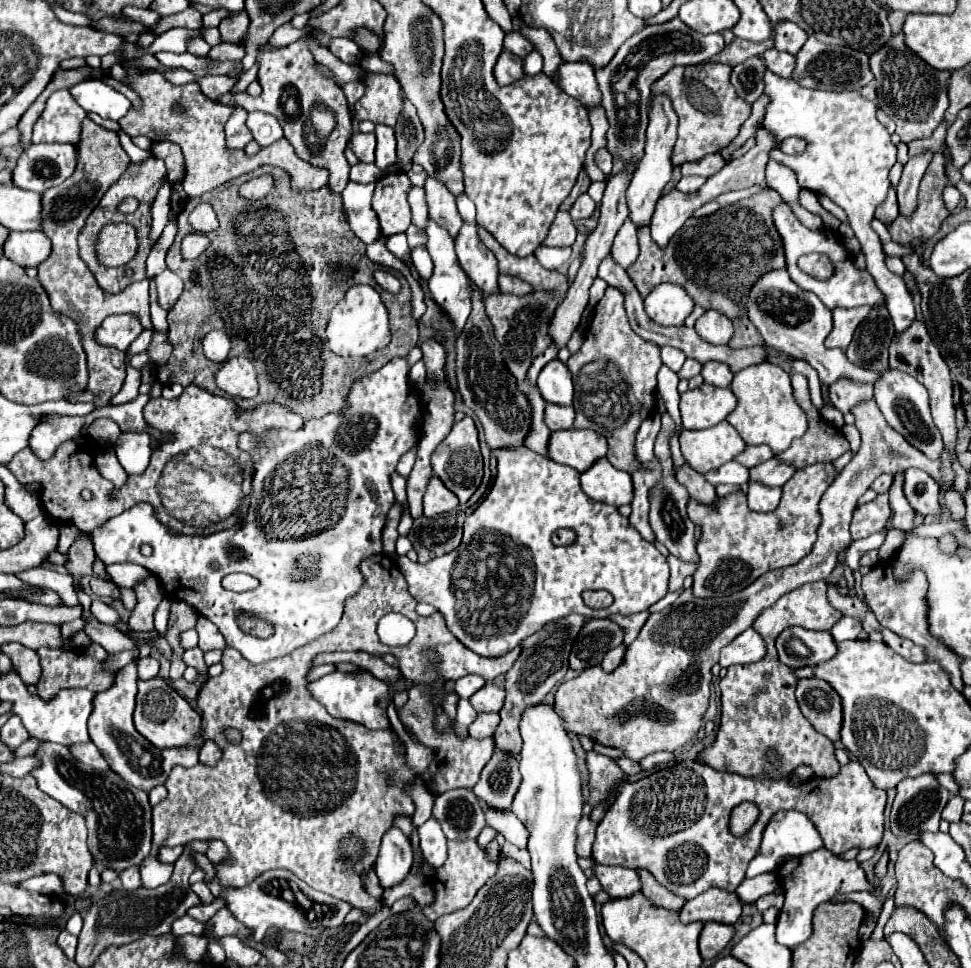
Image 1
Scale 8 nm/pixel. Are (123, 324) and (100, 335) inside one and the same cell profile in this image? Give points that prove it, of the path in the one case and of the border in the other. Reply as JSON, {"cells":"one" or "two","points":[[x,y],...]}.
{"cells":"one","points":[[121,324],[110,330]]}

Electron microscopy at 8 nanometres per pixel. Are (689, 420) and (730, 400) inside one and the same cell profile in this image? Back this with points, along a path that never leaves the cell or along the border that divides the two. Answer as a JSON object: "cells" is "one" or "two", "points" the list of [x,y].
{"cells":"one","points":[[713,411]]}

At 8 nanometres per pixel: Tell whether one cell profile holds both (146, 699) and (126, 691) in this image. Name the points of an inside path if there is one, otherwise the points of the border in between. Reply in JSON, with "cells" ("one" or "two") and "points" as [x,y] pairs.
{"cells":"two","points":[[139,680],[137,680],[137,695],[133,714],[133,722],[138,733],[143,735],[147,742],[160,749],[198,749]]}

